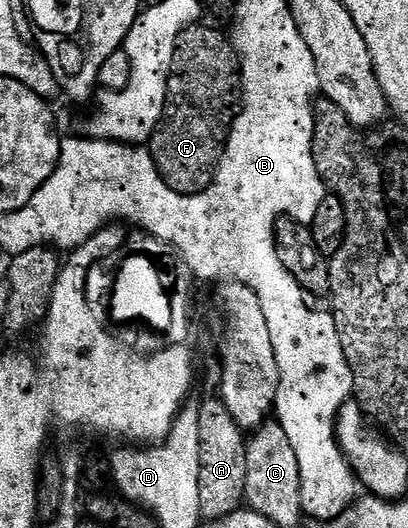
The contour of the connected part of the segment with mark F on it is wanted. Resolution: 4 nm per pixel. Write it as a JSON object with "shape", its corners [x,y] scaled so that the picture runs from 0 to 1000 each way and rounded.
{"shape":[[[505,44],[463,47],[424,83],[424,117],[409,157],[407,195],[385,244],[360,269],[380,316],[419,358],[466,373],[512,356],[542,297],[561,273],[561,246],[571,242],[576,208],[593,197],[591,116],[571,93],[569,76]]]}

